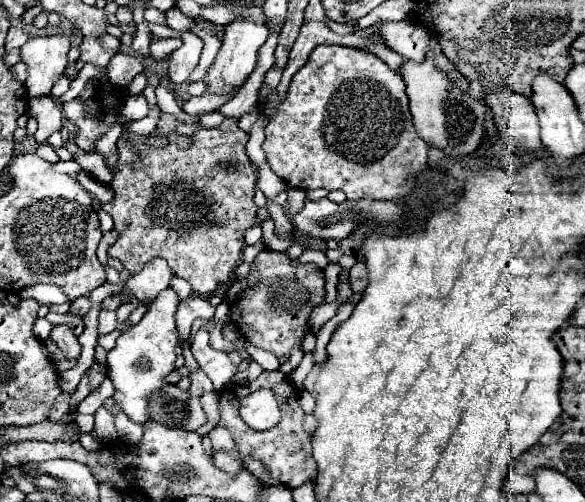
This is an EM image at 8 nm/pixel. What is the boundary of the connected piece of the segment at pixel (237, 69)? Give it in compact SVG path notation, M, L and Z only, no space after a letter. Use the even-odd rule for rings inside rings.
M233 21L231 25L227 25L223 45L205 75L207 89L215 91L217 95L225 95L227 91L231 91L235 95L239 91L239 87L247 81L247 77L253 73L257 51L269 35L271 35L269 25L257 25L257 23L249 23L249 21Z

